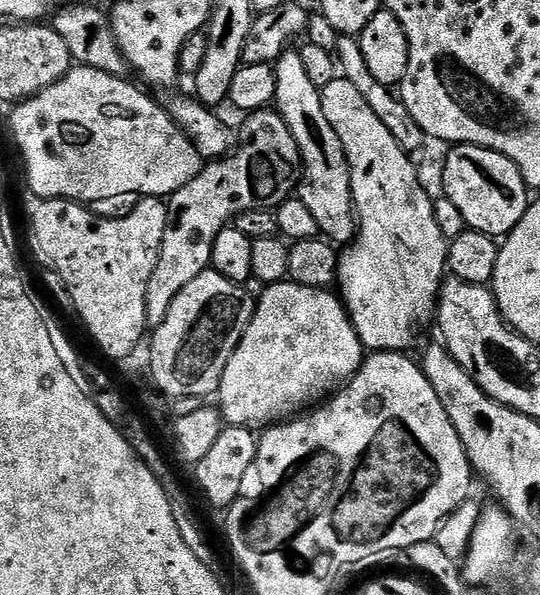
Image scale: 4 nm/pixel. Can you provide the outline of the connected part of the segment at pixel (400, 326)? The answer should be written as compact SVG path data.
M338 76L333 82L326 84L320 99L326 120L330 120L330 128L334 128L346 152L352 204L356 208L358 219L356 237L351 244L343 247L344 254L342 250L336 264L339 297L365 351L411 351L412 341L416 338L416 325L419 322L431 323L436 313L440 287L446 278L449 239L442 236L442 228L438 228L438 220L434 220L433 195L424 191L424 186L416 175L416 166L408 159L411 158L409 151L403 150L398 140L390 136L386 124L382 124L378 116L374 116L374 108L366 104L366 96L362 96L362 92L358 92L358 88L350 84L350 80Z

